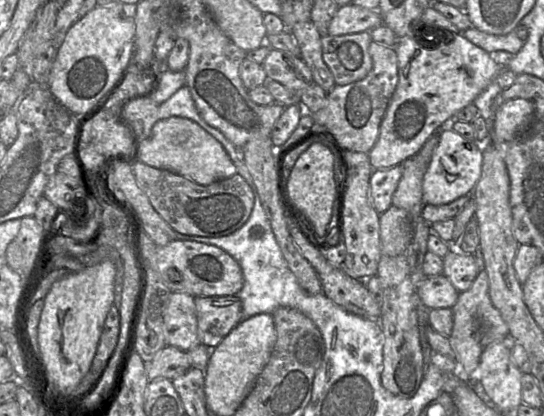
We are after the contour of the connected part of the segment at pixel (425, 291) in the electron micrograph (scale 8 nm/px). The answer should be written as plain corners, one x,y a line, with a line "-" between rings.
440,274
424,278
417,288
417,294
425,307
431,310
452,308
459,292
444,274

